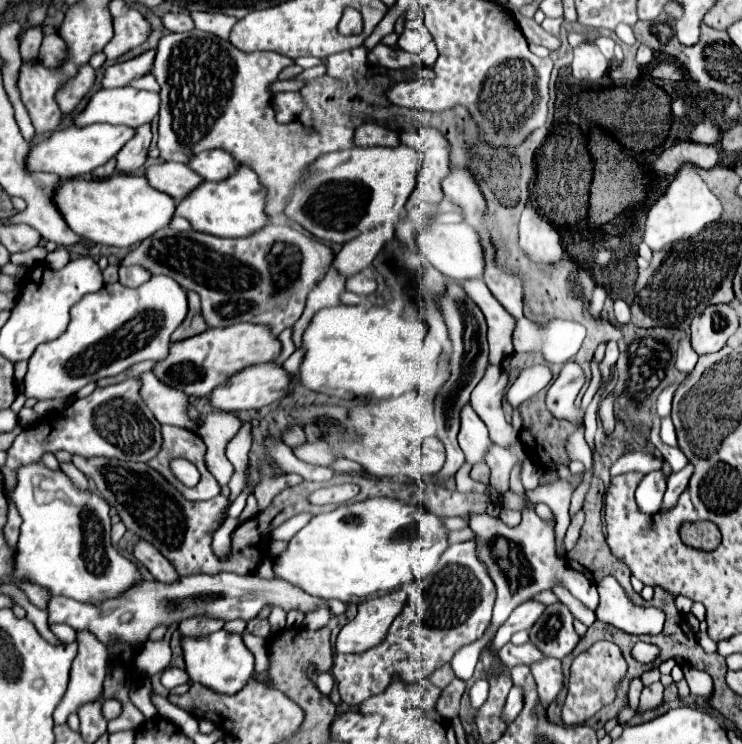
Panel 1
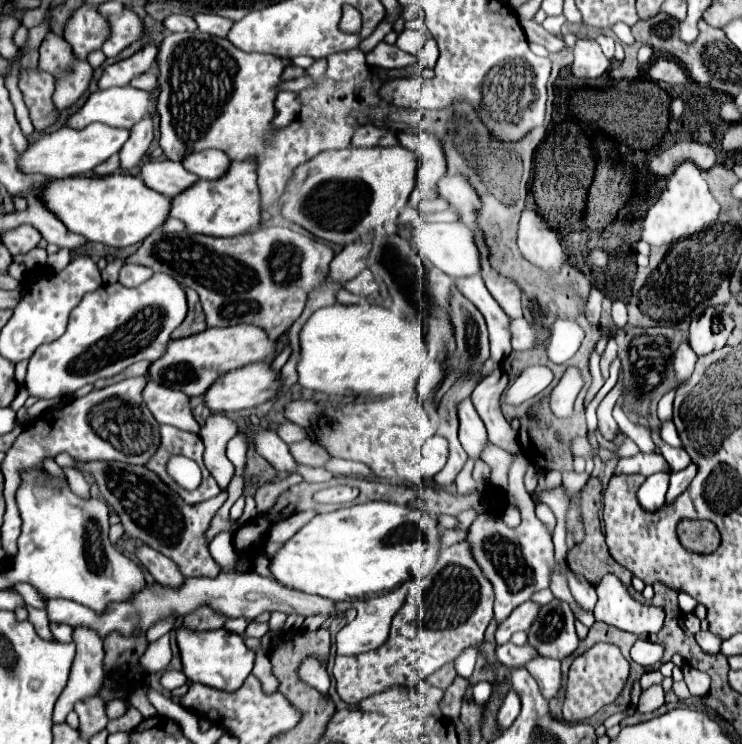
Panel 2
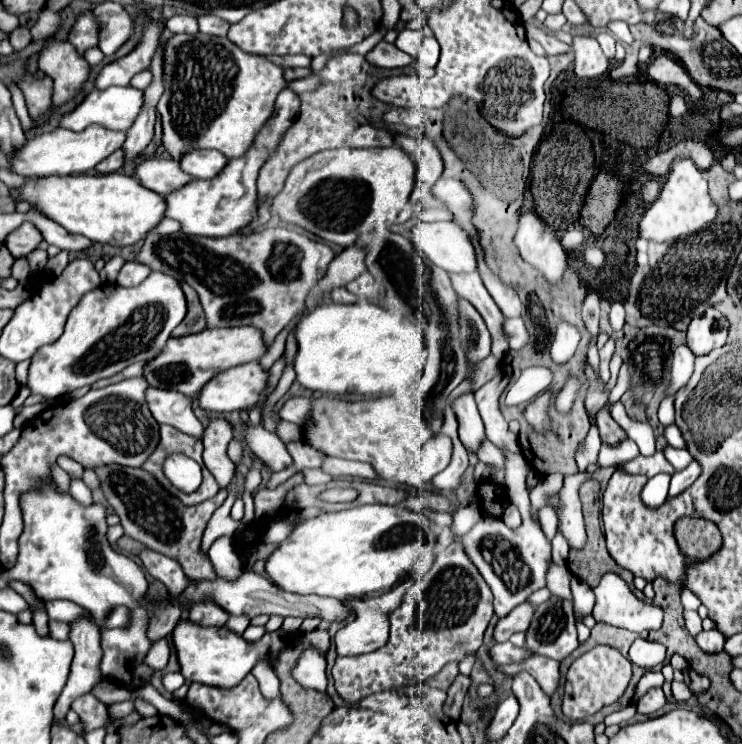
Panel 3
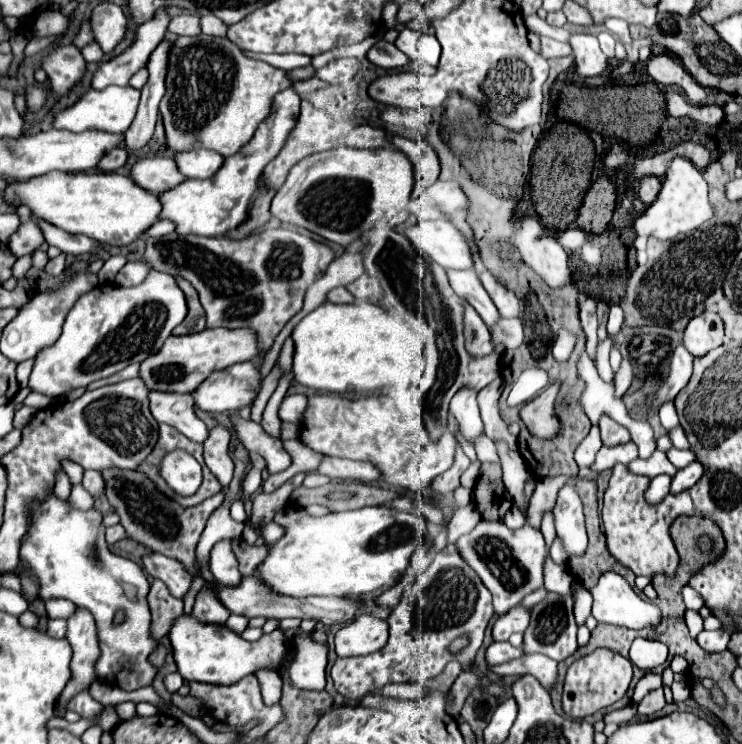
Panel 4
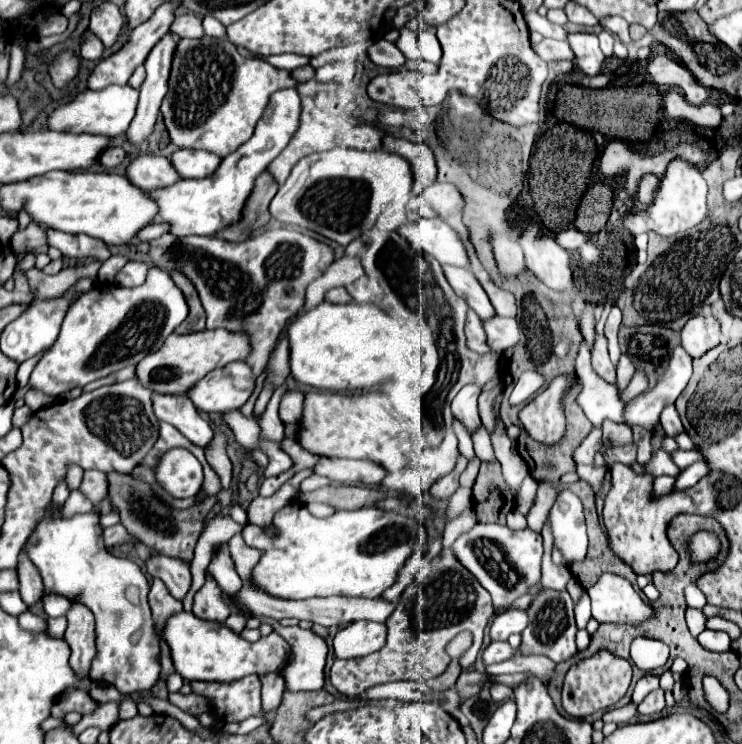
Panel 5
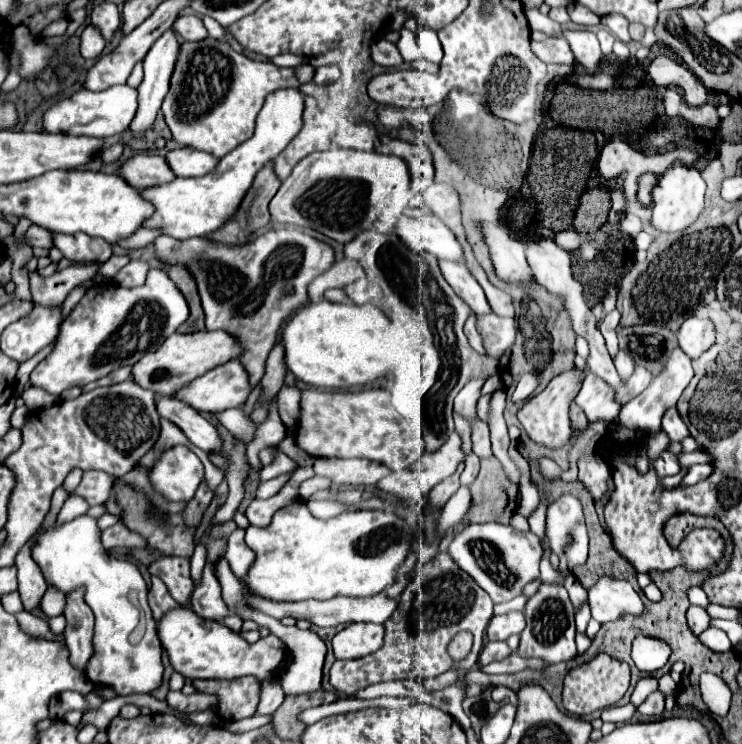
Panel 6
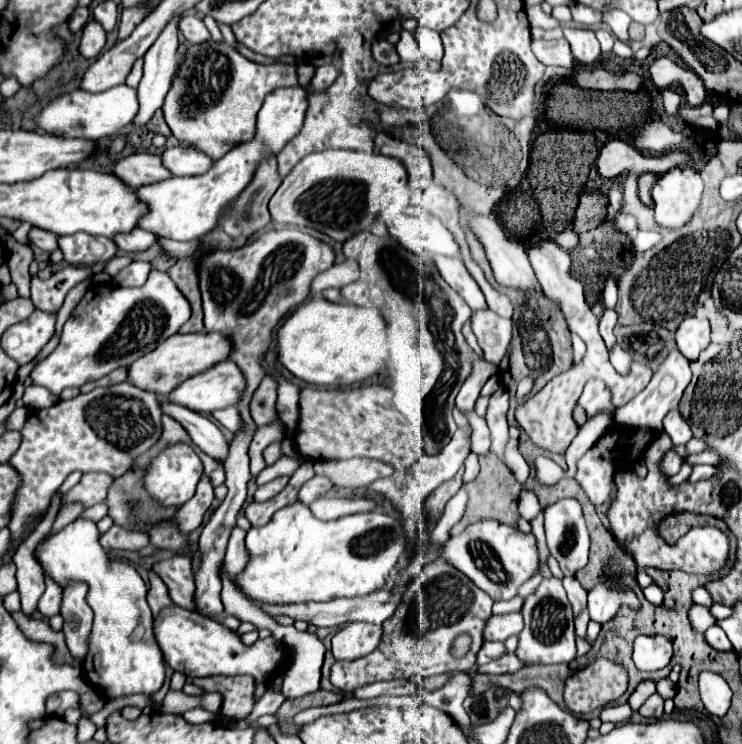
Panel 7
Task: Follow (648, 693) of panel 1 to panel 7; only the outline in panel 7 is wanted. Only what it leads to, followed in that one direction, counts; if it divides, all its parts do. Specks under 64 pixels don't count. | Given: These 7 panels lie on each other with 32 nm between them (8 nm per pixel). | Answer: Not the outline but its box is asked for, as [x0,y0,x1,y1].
[640,694,664,720]

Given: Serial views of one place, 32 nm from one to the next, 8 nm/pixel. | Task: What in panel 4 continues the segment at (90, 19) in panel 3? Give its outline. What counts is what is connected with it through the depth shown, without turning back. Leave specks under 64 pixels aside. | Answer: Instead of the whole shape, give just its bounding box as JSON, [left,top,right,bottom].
[74,22,94,48]

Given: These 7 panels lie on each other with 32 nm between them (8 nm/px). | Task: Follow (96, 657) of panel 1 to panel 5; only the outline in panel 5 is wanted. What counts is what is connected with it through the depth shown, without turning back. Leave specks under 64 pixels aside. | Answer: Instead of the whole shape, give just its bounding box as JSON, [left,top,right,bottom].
[64,600,96,678]

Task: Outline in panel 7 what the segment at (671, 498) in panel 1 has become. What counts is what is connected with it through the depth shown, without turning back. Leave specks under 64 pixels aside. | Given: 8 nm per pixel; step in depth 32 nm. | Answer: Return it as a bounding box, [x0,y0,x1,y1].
[688,466,718,482]

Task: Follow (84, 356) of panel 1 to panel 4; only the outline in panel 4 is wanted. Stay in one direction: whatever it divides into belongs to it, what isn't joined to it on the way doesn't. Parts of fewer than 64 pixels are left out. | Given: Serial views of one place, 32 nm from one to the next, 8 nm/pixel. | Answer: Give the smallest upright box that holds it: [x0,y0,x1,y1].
[28,270,186,398]

